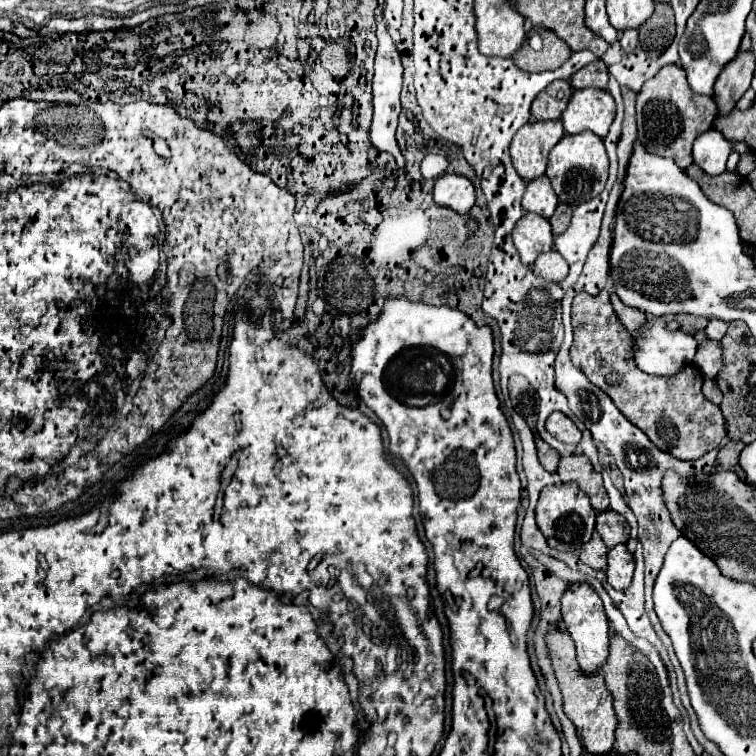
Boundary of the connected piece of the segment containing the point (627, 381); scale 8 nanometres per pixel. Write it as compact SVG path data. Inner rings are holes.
M602 290L598 296L590 296L586 292L580 292L572 302L572 328L574 328L574 342L570 348L572 364L578 366L592 384L602 388L616 408L634 424L638 426L662 452L668 452L680 460L696 460L704 456L708 450L716 448L722 438L726 436L726 422L718 406L708 402L702 394L702 376L696 366L686 366L682 374L674 378L658 378L644 374L636 368L632 358L632 340L624 326L620 326L618 316L612 310L610 294Z

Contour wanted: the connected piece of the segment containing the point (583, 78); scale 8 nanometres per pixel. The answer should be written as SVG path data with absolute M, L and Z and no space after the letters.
M602 60L598 62L590 62L588 66L584 66L584 70L574 72L570 78L570 84L574 88L606 88L608 84L608 68Z

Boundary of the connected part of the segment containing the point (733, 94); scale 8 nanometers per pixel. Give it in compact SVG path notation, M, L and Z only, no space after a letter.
M738 52L736 58L732 58L732 62L728 62L728 66L720 72L718 80L716 80L716 104L718 104L718 112L720 114L728 114L738 98L750 88L754 76L754 54L748 52Z

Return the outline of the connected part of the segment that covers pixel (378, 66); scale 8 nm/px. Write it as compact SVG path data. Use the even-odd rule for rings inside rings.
M378 22L378 52L376 52L376 64L374 64L374 120L372 120L372 128L370 128L370 140L372 144L382 150L388 152L396 158L396 164L400 168L406 166L404 156L398 148L398 142L394 138L396 134L396 124L398 124L398 114L400 114L400 90L402 90L402 62L400 62L400 54L396 50L394 40L390 38L390 34L386 32L386 24Z

